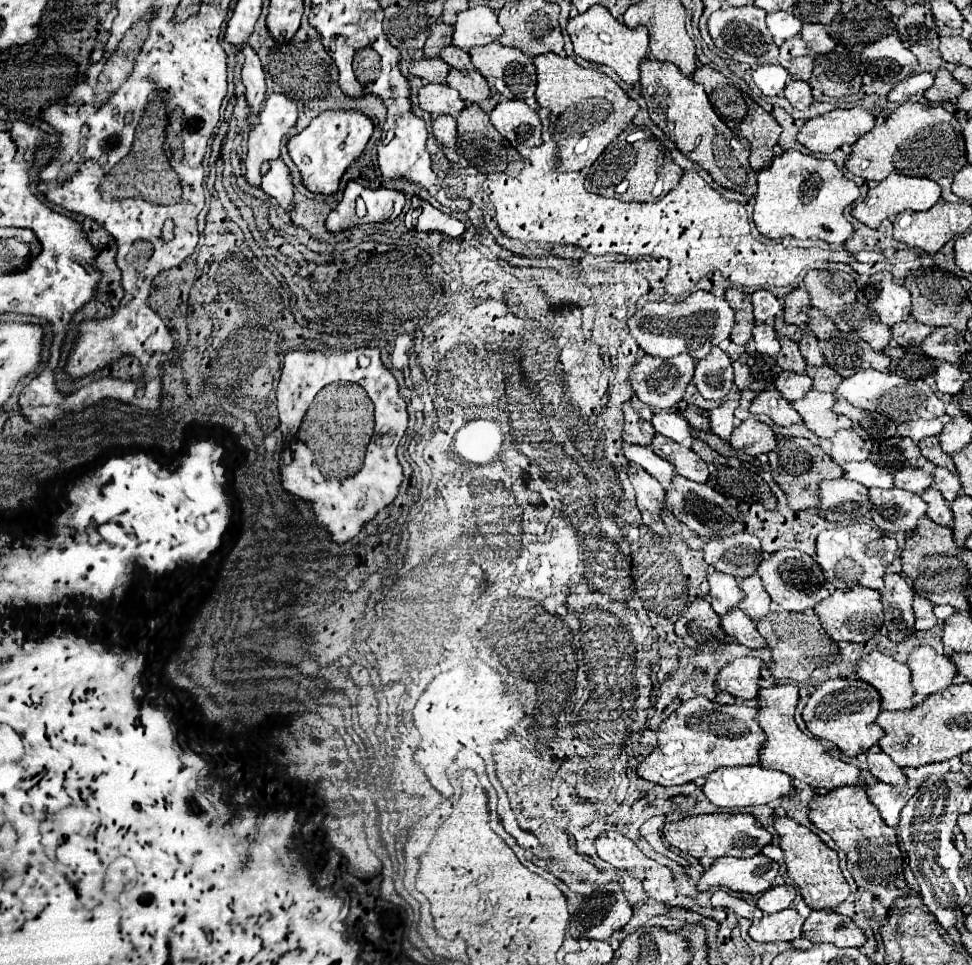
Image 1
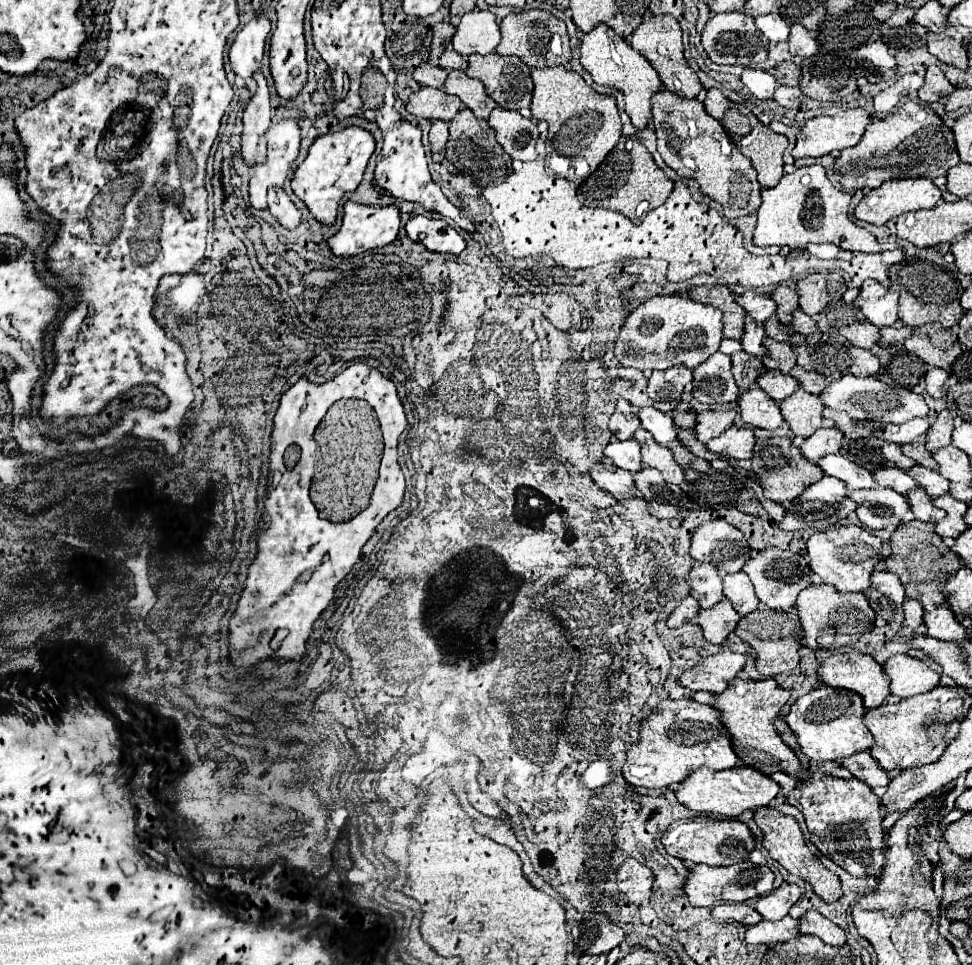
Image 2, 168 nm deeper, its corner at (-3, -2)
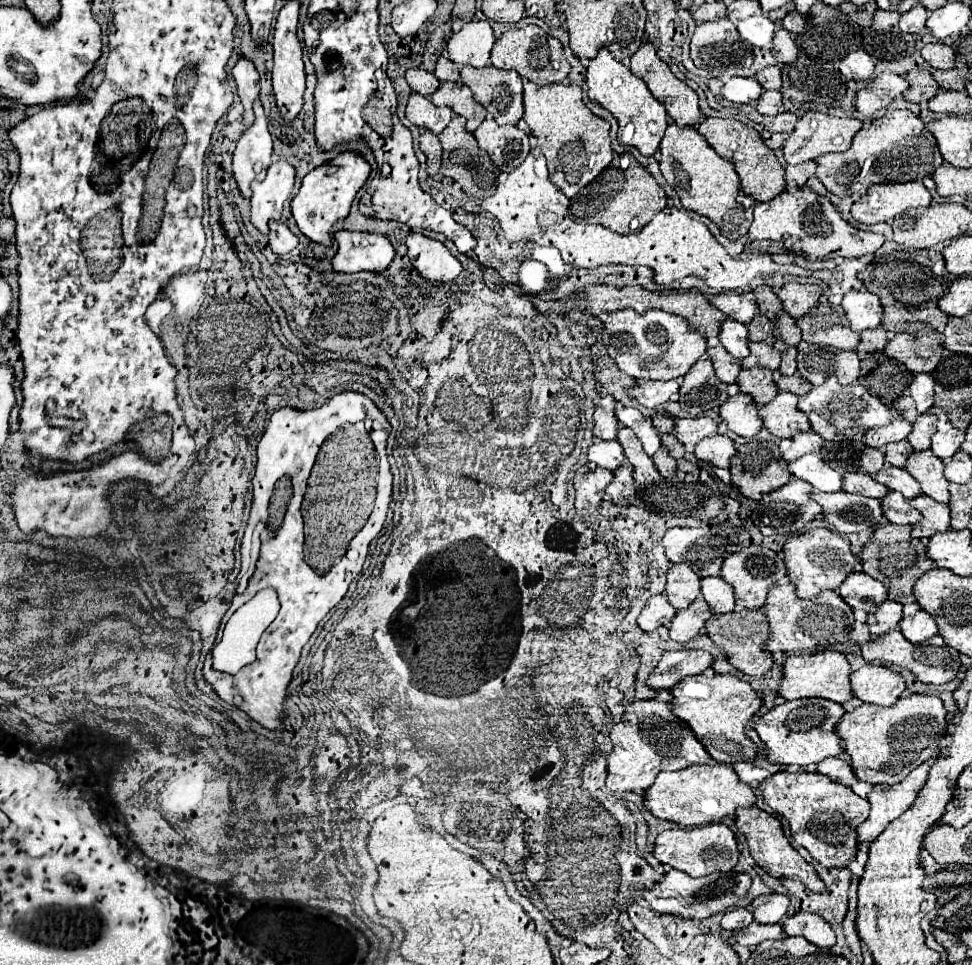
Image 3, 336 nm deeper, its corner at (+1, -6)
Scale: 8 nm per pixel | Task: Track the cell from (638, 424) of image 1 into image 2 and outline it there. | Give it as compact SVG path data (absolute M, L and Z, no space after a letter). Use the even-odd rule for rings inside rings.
M617 400L617 408L609 420L609 430L617 440L629 440L633 438L635 430L641 426L633 406L627 400Z

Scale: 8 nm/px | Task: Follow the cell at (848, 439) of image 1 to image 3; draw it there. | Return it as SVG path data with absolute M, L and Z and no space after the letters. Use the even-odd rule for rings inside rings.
M799 432L799 434L793 436L789 450L783 452L783 458L785 458L787 462L793 462L793 460L801 458L803 454L819 452L819 450L823 448L823 442L825 442L825 440L823 440L819 434L815 434L815 432L805 432L805 434Z

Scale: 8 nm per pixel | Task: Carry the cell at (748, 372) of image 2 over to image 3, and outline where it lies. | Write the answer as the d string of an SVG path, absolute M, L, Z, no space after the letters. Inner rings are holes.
M715 346L715 348L709 348L707 350L707 356L711 356L713 360L713 366L715 366L715 372L717 376L725 382L725 384L733 384L735 378L737 378L737 372L741 372L741 362L733 356L729 356L723 346Z

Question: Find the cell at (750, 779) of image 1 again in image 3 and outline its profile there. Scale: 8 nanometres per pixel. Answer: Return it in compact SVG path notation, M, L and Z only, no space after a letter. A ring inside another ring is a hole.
M729 764L689 766L679 772L661 772L651 788L645 790L647 808L661 820L671 820L681 826L703 826L733 816L737 808L757 804L757 790L741 782Z

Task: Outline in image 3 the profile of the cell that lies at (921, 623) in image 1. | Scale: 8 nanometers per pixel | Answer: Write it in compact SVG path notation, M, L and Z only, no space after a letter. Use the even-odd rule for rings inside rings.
M885 600L875 614L869 614L869 626L871 626L871 634L881 636L887 634L889 630L897 628L897 622L901 622L903 618L903 604L893 602L893 600Z

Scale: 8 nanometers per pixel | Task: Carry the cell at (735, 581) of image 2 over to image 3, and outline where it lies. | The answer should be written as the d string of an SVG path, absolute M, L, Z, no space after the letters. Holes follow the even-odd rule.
M721 576L703 578L701 592L713 614L727 614L735 610L735 590Z

